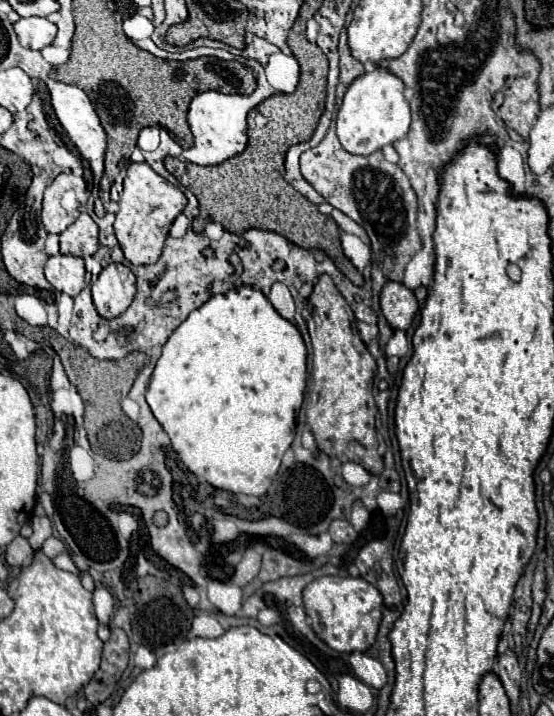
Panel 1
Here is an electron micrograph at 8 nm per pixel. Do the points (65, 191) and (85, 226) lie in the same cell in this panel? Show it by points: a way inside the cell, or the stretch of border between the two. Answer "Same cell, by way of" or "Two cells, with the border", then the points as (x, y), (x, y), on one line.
Two cells, with the border (59, 235), (62, 232), (64, 232), (64, 230), (66, 230), (68, 226), (71, 226), (78, 219), (78, 216), (81, 214), (81, 211), (83, 209)

